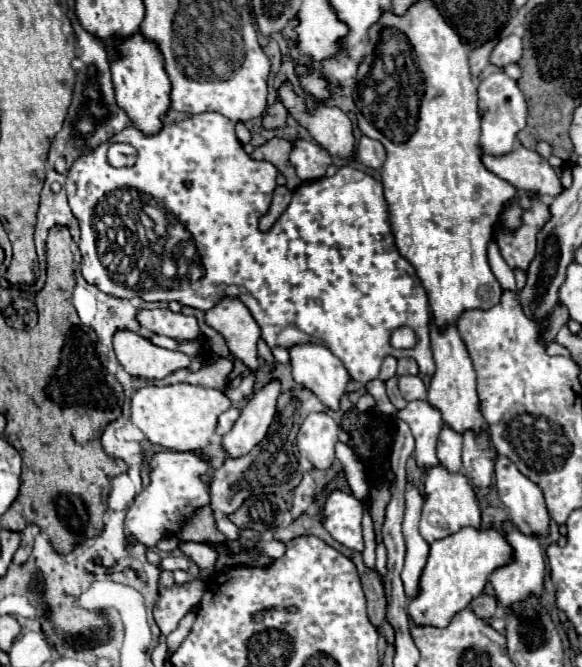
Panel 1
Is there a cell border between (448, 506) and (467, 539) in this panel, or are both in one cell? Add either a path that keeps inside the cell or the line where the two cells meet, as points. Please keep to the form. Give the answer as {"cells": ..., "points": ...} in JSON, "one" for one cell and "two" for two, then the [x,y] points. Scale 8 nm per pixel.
{"cells":"two","points":[[429,545],[436,540],[447,538],[458,532],[458,530],[467,527],[472,527],[473,529],[481,528]]}

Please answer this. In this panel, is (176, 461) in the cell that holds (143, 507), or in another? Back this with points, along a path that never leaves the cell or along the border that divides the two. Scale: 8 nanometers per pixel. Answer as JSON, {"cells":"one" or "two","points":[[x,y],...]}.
{"cells":"one","points":[[166,485]]}

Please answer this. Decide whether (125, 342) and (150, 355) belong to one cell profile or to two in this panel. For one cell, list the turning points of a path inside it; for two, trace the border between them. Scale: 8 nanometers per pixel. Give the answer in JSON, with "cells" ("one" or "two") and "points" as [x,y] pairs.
{"cells":"one","points":[[137,349]]}

